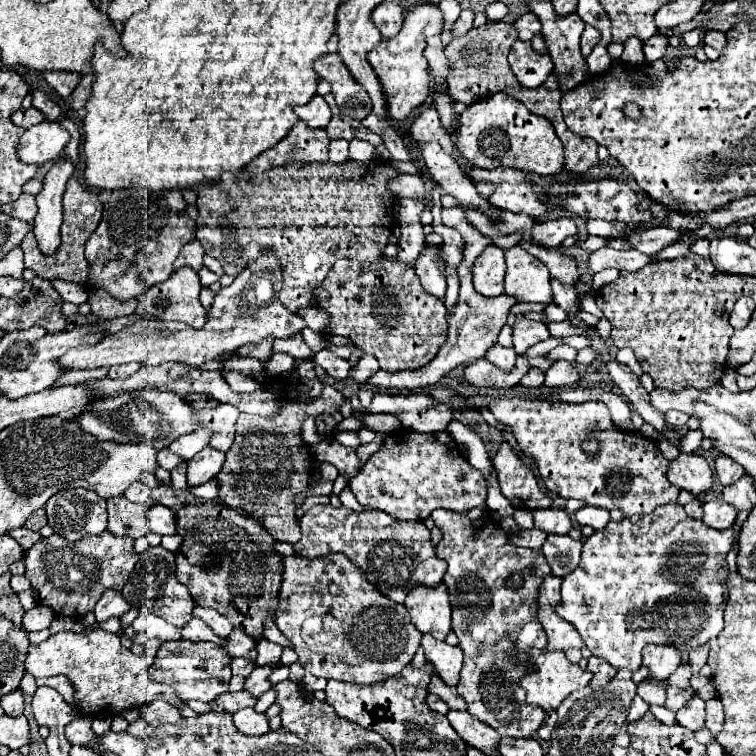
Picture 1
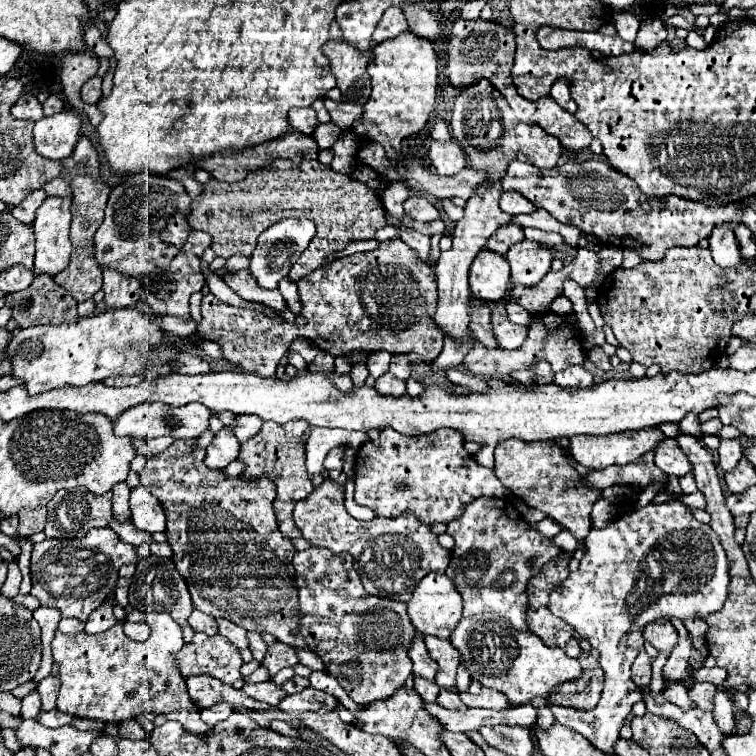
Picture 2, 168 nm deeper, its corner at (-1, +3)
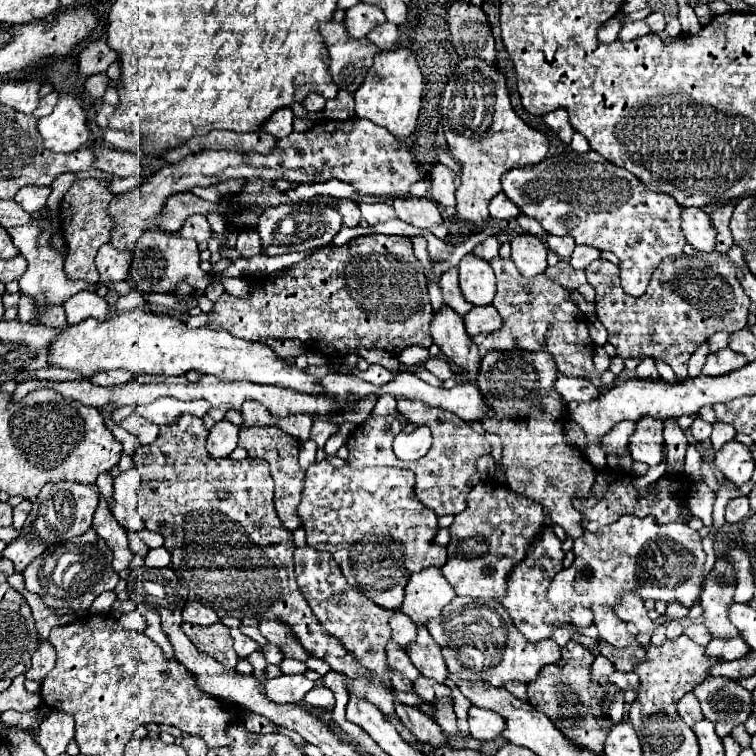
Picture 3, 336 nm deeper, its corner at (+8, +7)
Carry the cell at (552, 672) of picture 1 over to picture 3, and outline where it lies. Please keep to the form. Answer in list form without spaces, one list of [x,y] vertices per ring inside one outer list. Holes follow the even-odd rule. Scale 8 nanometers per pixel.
[[[456,596],[444,608],[444,620],[428,622],[426,626],[436,644],[442,646],[448,672],[464,678],[488,682],[496,688],[502,688],[506,682],[532,682],[538,678],[540,670],[548,664],[560,660],[560,648],[554,640],[528,642],[514,626],[512,618],[506,614],[498,600],[472,600]]]

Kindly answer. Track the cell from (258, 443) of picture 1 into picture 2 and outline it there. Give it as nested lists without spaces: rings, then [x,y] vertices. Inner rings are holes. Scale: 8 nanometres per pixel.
[[[265,422],[257,436],[253,436],[251,440],[241,444],[241,454],[239,454],[239,460],[247,464],[243,476],[253,478],[253,476],[267,474],[277,484],[275,514],[277,514],[279,530],[291,540],[301,536],[301,532],[297,530],[297,526],[293,522],[293,506],[313,490],[313,484],[311,484],[311,480],[307,476],[307,468],[305,468],[303,430],[305,428],[301,426],[301,422],[291,422],[285,426],[277,426],[275,422]]]

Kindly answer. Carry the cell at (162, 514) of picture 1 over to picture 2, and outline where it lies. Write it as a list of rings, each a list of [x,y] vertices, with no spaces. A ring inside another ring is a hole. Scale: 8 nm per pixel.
[[[139,484],[137,488],[131,490],[129,508],[131,508],[131,522],[137,528],[149,534],[165,530],[165,512],[157,502],[157,498],[145,486]]]

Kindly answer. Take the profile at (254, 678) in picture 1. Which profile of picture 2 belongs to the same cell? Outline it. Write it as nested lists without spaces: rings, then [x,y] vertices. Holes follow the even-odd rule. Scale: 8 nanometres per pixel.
[[[277,640],[269,646],[269,652],[263,660],[263,666],[269,670],[271,676],[275,676],[281,668],[295,666],[295,664],[299,664],[297,648],[291,648],[289,644],[283,644],[283,642],[277,642]]]

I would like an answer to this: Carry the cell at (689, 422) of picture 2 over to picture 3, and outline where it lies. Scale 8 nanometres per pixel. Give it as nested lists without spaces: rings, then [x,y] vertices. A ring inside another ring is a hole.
[[[700,416],[694,418],[692,426],[690,426],[690,434],[694,436],[696,442],[702,442],[702,440],[708,440],[710,438],[710,432],[712,432],[712,424],[710,422],[704,422]]]

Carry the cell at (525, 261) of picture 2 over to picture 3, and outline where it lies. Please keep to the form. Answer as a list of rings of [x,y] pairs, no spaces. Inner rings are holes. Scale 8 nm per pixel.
[[[522,234],[512,240],[512,260],[524,278],[534,278],[546,270],[548,248],[536,236]]]

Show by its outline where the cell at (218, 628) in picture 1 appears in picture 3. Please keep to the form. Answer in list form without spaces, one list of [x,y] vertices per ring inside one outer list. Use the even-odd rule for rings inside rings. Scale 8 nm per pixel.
[[[230,628],[230,634],[232,634],[232,640],[234,640],[234,650],[236,650],[236,654],[238,654],[240,658],[246,658],[246,656],[252,654],[254,650],[258,650],[258,644],[256,644],[252,638],[244,636],[244,634],[240,632],[240,628]]]

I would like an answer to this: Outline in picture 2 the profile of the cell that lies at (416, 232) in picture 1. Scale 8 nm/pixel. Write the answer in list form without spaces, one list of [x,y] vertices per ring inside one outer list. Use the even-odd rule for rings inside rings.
[[[409,196],[403,202],[405,214],[417,222],[433,222],[439,220],[439,210],[425,196]]]

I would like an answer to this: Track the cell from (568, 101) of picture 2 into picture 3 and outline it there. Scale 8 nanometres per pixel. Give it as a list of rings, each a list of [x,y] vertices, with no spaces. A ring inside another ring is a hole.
[[[562,106],[556,108],[556,110],[550,112],[550,114],[544,114],[542,120],[544,120],[552,130],[556,130],[556,134],[562,138],[562,142],[568,144],[568,142],[572,140],[574,128],[570,126],[570,122],[568,122],[568,112],[566,112]]]

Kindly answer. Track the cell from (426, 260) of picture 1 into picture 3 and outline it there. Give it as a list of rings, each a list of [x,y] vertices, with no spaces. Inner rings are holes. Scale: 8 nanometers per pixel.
[[[376,202],[376,204],[360,204],[360,212],[364,216],[364,220],[370,224],[370,226],[376,226],[376,224],[382,224],[390,218],[396,218],[396,212],[390,204],[384,204],[384,202]]]

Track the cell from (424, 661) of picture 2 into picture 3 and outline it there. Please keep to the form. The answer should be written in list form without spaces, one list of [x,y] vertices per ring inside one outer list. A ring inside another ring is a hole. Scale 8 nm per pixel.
[[[396,610],[396,614],[390,618],[390,628],[392,628],[392,640],[402,650],[406,650],[406,646],[416,640],[416,626],[400,610]]]

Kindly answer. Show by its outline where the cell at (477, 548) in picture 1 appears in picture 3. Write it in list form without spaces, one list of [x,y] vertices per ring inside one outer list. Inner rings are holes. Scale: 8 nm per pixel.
[[[480,482],[468,494],[468,508],[454,516],[450,526],[448,562],[442,568],[444,578],[452,584],[458,596],[470,596],[476,600],[498,600],[506,594],[506,580],[516,566],[524,560],[528,546],[536,540],[536,534],[546,528],[546,514],[540,504],[506,492],[496,482]]]

